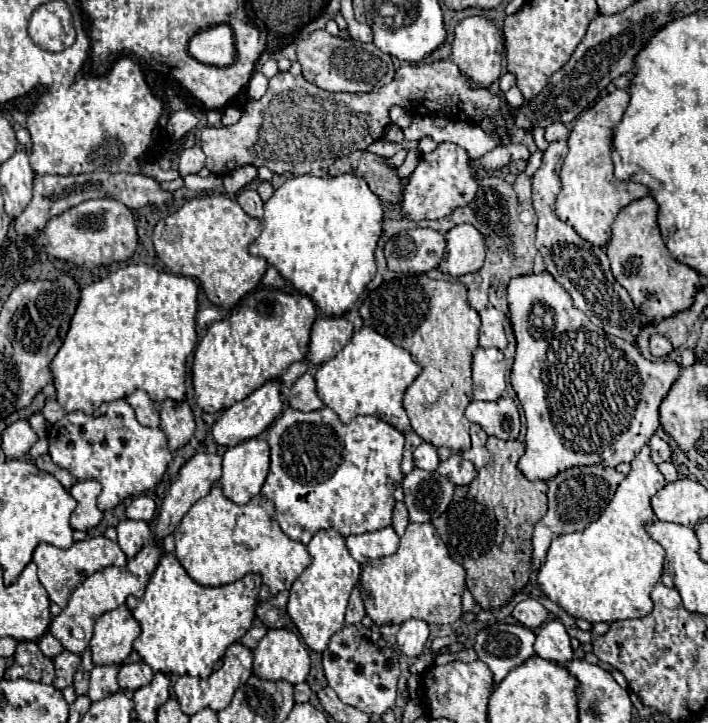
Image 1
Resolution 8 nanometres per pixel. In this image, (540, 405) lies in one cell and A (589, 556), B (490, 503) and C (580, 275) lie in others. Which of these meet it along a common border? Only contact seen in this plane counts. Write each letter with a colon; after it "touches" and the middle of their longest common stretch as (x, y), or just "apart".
A: touches (638, 452)
B: touches (521, 471)
C: touches (585, 313)

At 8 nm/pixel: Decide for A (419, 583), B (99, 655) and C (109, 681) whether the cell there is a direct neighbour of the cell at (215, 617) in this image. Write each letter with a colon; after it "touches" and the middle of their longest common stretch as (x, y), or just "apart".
A: apart
B: touches (136, 621)
C: apart

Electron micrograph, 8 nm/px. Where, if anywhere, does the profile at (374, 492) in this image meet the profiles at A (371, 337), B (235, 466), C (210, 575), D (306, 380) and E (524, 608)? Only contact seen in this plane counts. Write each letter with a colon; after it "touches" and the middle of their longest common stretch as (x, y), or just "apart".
A: touches (364, 415)
B: touches (269, 462)
C: touches (279, 524)
D: touches (302, 410)
E: apart

